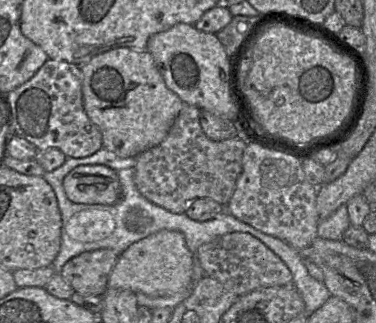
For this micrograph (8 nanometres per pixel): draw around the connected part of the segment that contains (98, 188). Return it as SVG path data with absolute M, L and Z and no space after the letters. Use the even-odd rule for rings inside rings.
M80 165L64 178L63 187L73 203L114 205L122 194L118 171L106 165Z

